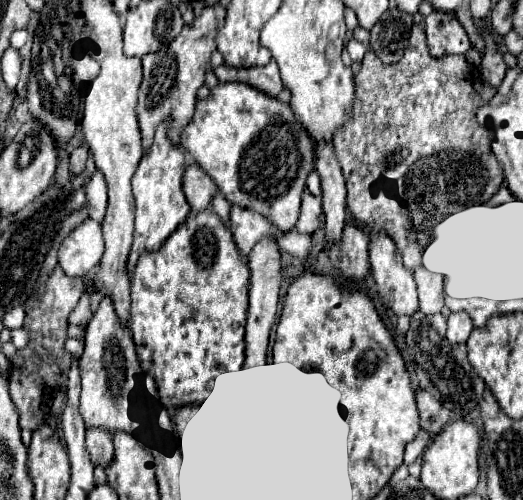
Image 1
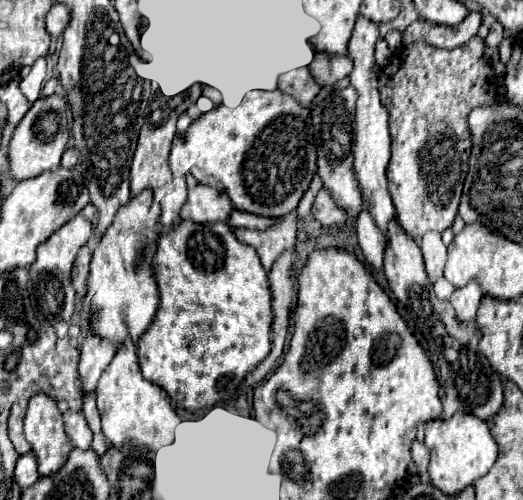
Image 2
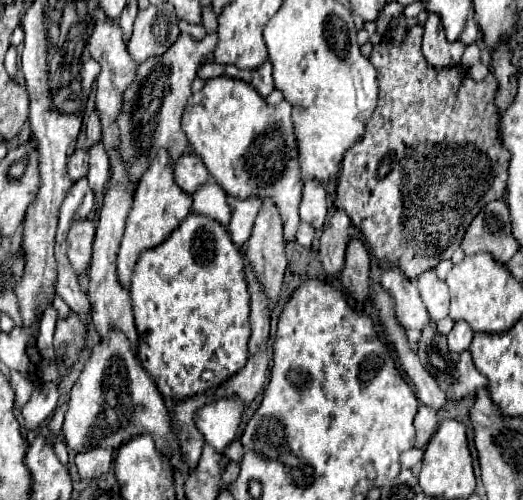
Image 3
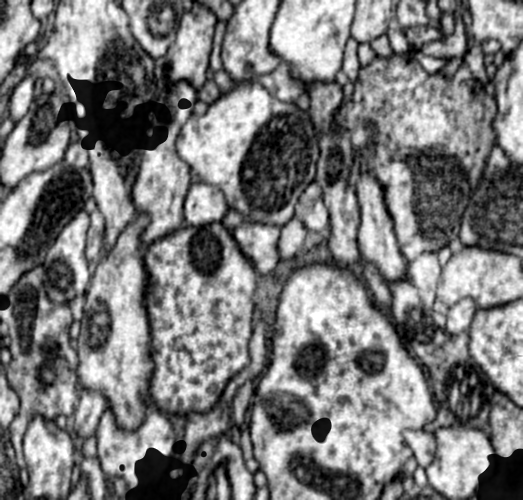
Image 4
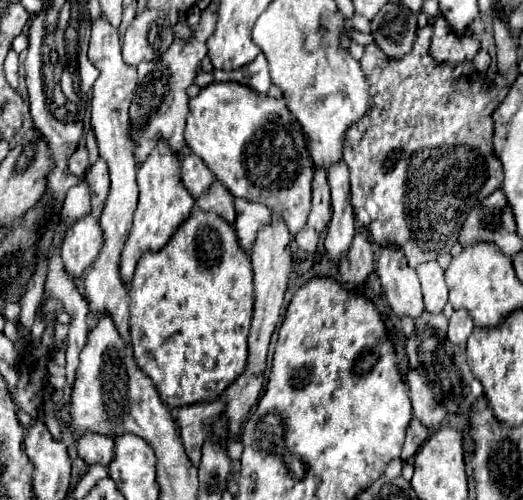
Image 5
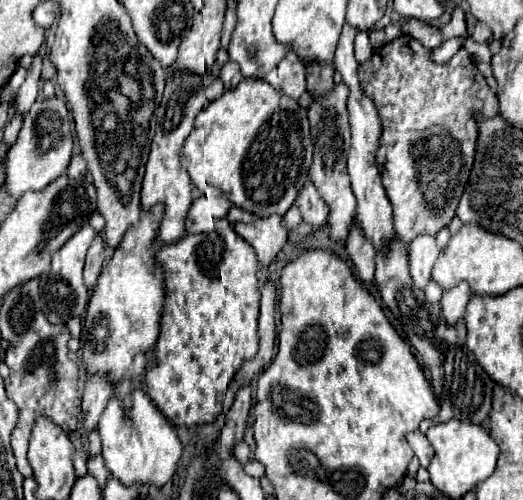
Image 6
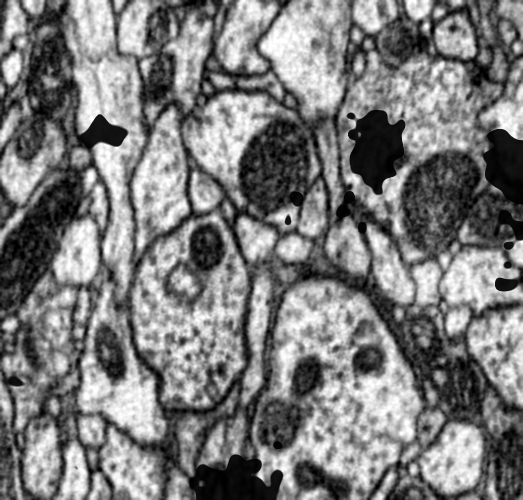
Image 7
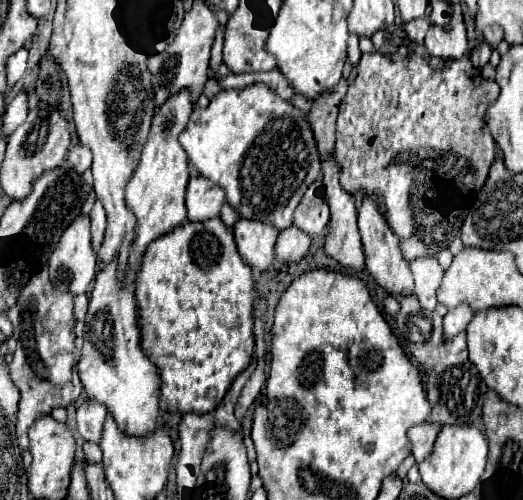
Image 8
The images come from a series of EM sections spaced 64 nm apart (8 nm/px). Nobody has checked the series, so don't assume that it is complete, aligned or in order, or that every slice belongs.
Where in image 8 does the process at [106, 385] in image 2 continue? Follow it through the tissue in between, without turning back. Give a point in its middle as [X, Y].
[137, 467]

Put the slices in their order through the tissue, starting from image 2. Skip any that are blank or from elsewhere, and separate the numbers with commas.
2, 6, 4, 8, 7, 1, 5, 3

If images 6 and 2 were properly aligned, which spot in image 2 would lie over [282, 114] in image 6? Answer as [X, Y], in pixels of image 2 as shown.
[286, 115]

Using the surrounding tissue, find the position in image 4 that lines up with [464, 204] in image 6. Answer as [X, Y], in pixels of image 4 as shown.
[463, 221]

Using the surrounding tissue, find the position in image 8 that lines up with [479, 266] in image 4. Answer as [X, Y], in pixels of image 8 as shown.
[478, 264]

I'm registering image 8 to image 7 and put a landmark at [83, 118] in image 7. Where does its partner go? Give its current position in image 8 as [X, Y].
[84, 119]

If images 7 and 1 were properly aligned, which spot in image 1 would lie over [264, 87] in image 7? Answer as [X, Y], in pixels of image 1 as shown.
[265, 82]

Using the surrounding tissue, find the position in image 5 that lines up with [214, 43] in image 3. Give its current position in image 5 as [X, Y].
[205, 49]

